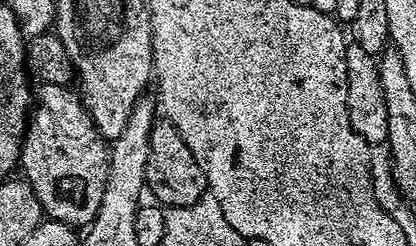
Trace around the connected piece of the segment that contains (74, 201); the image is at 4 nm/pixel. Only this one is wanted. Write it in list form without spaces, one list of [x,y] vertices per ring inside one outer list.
[[[42,89],[27,124],[19,164],[43,212],[73,227],[87,226],[98,215],[110,172],[109,142],[95,125],[81,94],[74,89]]]

